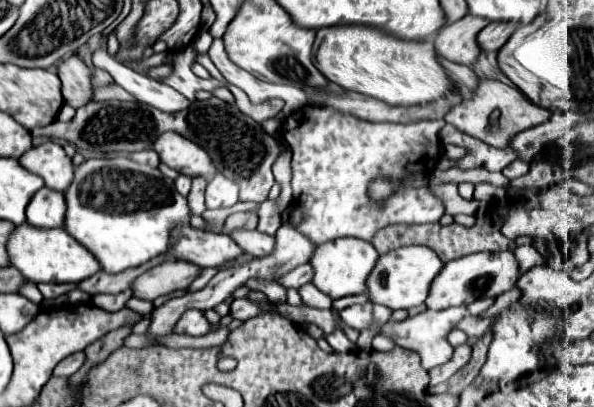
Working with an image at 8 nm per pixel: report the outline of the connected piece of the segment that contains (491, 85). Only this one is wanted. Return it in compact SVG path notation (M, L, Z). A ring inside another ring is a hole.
M483 79L469 99L451 107L451 111L445 115L445 121L449 125L457 127L459 131L473 135L493 147L505 147L505 137L509 137L509 133L519 133L521 129L539 125L539 123L547 121L549 117L551 117L551 111L533 105L519 89L499 83L499 81L493 81L493 79ZM495 109L499 111L499 125L497 125L497 133L489 133L489 117Z

